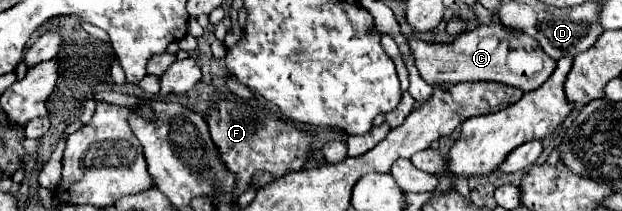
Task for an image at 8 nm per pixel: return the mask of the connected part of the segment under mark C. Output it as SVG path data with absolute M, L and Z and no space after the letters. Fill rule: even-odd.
M502 24L478 26L462 34L452 44L426 44L422 40L408 40L420 76L432 86L458 82L502 82L520 88L522 92L542 86L556 68L556 62L550 60L550 56L546 56L538 44L530 42L534 42L534 38L526 34L504 36Z

